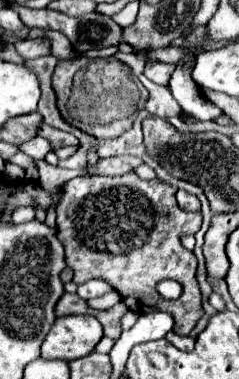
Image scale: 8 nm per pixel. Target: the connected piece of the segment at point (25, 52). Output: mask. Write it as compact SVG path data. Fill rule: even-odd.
M34 38L34 40L18 40L16 50L24 60L40 58L50 54L50 40L48 38Z

